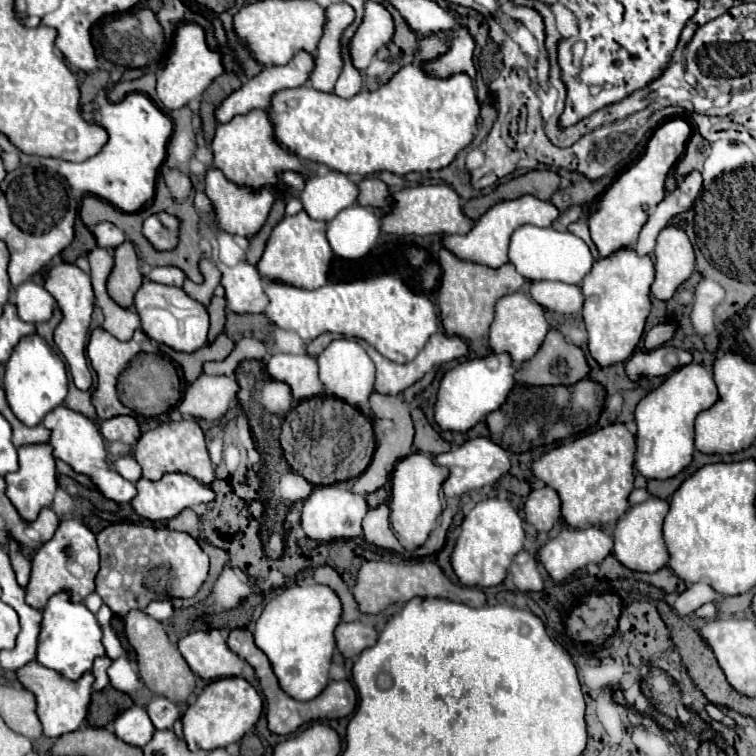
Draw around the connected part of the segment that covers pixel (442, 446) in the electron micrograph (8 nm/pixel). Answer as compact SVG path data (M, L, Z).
M414 406L412 408L412 422L416 428L416 436L414 436L414 448L420 452L428 452L428 454L442 454L450 450L450 444L430 426L430 422L426 420L424 412Z

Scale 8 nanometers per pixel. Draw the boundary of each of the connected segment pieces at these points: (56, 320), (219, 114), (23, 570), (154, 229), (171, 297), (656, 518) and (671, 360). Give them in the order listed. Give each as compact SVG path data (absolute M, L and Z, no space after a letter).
M54 308L54 314L52 314L50 320L36 324L36 332L38 332L50 346L54 346L54 344L52 344L52 332L54 332L54 328L56 328L58 324L60 324L60 308Z
M298 52L288 64L284 66L266 66L258 76L254 76L252 80L248 80L246 84L242 84L238 90L234 90L218 108L216 108L216 122L224 124L224 122L230 122L234 116L238 114L246 114L250 110L256 110L256 108L270 108L270 98L278 92L278 90L284 90L284 88L298 88L302 84L306 84L306 80L310 78L310 72L314 68L314 60L308 52Z
M10 540L10 544L8 544L8 554L10 554L10 560L12 560L12 568L14 568L14 572L16 572L18 584L20 584L22 588L26 588L28 578L30 578L30 558L26 558L26 556L20 552L20 548L18 548L18 544L16 544L14 540Z
M168 212L152 214L142 228L142 234L146 236L148 242L152 242L156 250L174 250L178 244L178 232L180 232L180 222L176 216Z
M144 280L140 290L136 292L134 298L134 308L140 316L142 330L150 340L166 344L174 348L176 352L196 352L206 344L206 334L208 334L208 312L202 304L186 296L182 288L174 286L164 286L156 284L150 280Z
M648 498L642 504L630 506L630 510L616 522L614 528L614 554L616 558L630 570L636 572L656 572L664 566L668 566L670 554L664 544L662 536L662 524L668 512L668 502L660 498Z
M660 346L650 352L636 352L626 362L626 372L630 378L638 378L642 374L668 376L674 370L691 363L692 360L692 354L689 351L673 346Z

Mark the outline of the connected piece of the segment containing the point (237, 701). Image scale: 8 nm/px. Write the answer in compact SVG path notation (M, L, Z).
M244 678L214 680L204 686L196 702L190 704L188 710L182 714L184 740L190 750L202 748L210 752L216 748L224 748L232 742L242 740L242 736L250 732L252 726L258 722L260 714L262 714L262 698Z

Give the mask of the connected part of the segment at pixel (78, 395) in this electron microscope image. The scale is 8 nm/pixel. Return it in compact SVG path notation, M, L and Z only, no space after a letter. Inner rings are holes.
M70 382L70 390L68 390L68 396L64 400L64 406L70 408L70 410L74 410L74 412L84 414L90 420L96 420L96 410L94 410L94 406L90 402L90 392L78 390L72 382Z

